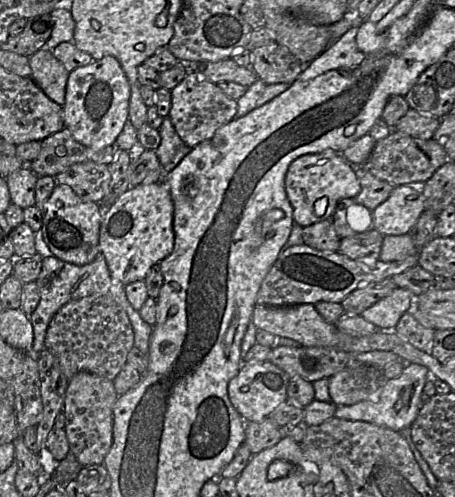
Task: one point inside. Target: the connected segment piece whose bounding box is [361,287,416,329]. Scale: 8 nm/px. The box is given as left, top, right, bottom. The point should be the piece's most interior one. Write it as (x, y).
(386, 313)

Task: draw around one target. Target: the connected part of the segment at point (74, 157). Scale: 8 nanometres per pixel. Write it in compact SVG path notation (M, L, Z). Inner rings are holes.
M65 127L41 141L41 150L36 159L23 163L29 163L29 168L37 176L56 176L79 162L94 161L110 165L119 150L116 142L93 150L76 141Z

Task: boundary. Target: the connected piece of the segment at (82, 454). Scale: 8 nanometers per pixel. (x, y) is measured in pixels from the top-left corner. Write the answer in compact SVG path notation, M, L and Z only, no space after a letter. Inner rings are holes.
M80 371L69 381L64 400L66 436L69 451L82 467L101 464L109 452L113 438L113 410L118 395L113 382L99 375Z

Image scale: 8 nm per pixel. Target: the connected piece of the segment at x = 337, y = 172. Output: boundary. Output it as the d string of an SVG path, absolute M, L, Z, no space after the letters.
M331 149L305 154L289 165L285 175L285 190L293 207L293 220L304 228L332 218L340 200L354 199L360 193L358 168L351 165L342 153Z

